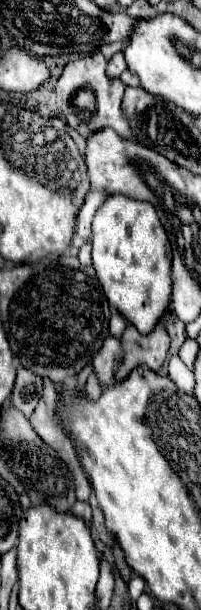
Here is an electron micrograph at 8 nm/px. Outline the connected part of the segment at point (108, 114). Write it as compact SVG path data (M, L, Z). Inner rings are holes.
M93 52L93 54L87 54L75 62L69 62L65 68L63 68L63 74L61 78L57 80L57 86L55 86L55 92L57 92L57 116L61 116L65 120L67 126L71 126L73 130L77 130L83 138L89 138L91 134L103 130L103 128L115 128L117 134L125 140L135 140L137 136L133 134L131 130L131 124L129 120L125 118L123 110L121 110L121 100L123 100L123 90L125 90L125 84L121 82L121 78L109 78L105 74L105 66L107 66L107 60L103 58L101 52ZM83 90L89 90L93 96L95 96L95 110L85 110L85 108L79 108L73 104L75 96Z

